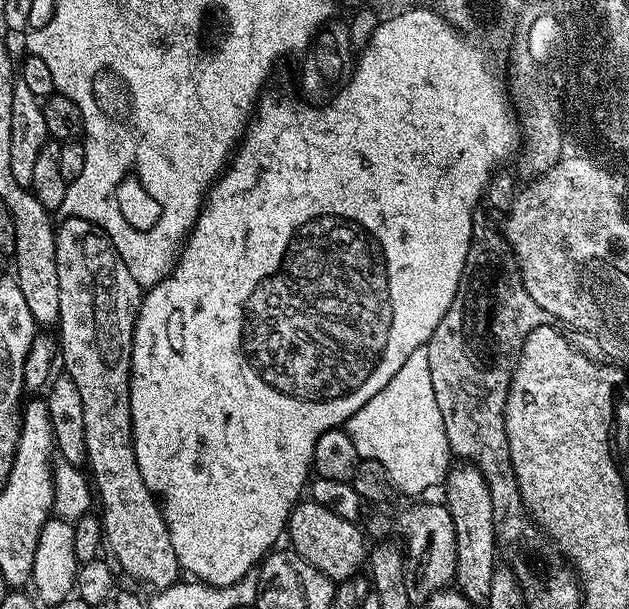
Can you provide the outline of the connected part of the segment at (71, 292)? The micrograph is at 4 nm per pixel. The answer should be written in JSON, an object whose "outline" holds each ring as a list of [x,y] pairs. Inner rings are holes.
{"outline":[[[69,216],[61,219],[56,228],[56,261],[58,262],[58,310],[60,319],[58,321],[58,343],[60,345],[60,356],[62,357],[63,371],[72,379],[74,386],[78,386],[78,394],[82,394],[82,422],[86,422],[86,450],[88,451],[87,467],[90,469],[91,479],[94,481],[95,491],[98,493],[98,508],[104,511],[102,515],[102,536],[112,547],[112,552],[116,555],[115,563],[120,563],[119,571],[125,572],[128,576],[133,576],[140,584],[149,584],[152,590],[164,589],[175,584],[182,576],[182,569],[178,562],[178,554],[174,554],[174,542],[170,542],[170,530],[164,521],[164,510],[156,495],[146,486],[142,478],[142,470],[138,470],[138,458],[134,454],[134,442],[132,441],[132,407],[130,406],[130,386],[132,385],[132,335],[136,329],[136,319],[140,309],[142,299],[142,288],[134,280],[133,275],[126,268],[126,263],[118,254],[118,250],[112,245],[111,238],[98,227],[97,224],[86,222],[77,216]]]}

